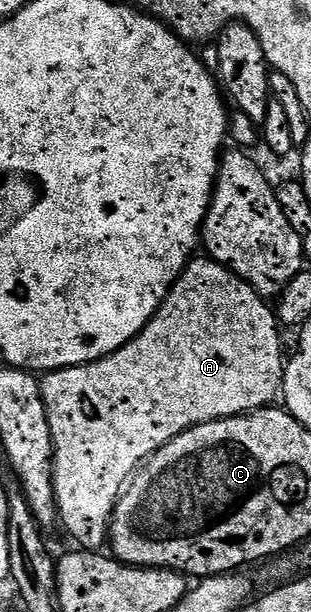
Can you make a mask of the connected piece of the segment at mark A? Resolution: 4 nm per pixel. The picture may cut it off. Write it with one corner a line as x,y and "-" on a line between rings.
194,258
183,270
183,274
173,283
169,297
161,303
161,309
151,318
148,326
139,333
127,346
123,346
117,352
104,356
83,366
64,368
58,372
44,373
41,380
41,393
43,402
47,406
47,418
51,422
51,434
53,435
53,481
57,494
57,513
59,524
66,528
80,547
85,550
101,550
106,547
109,538
109,527
113,525
113,509
117,507
117,501
121,499
130,480
146,462
152,460
154,454
167,442
171,442
179,434
191,430
200,424
226,420
232,416
244,416
247,412
257,412
261,408
268,408
278,399
285,382
285,366
287,356
281,353
282,329
275,315
274,309
267,305
266,297
256,292
241,276
236,276
230,268
225,268
218,260
208,258

